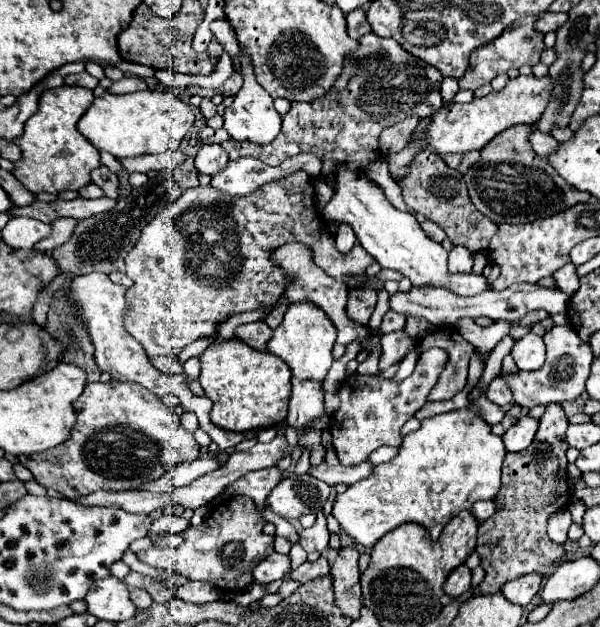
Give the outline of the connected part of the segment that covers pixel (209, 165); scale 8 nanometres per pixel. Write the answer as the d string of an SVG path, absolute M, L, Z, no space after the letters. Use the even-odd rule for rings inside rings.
M206 144L196 154L196 170L200 174L214 176L216 172L224 170L226 164L228 164L228 154L224 154L222 146L218 144Z

